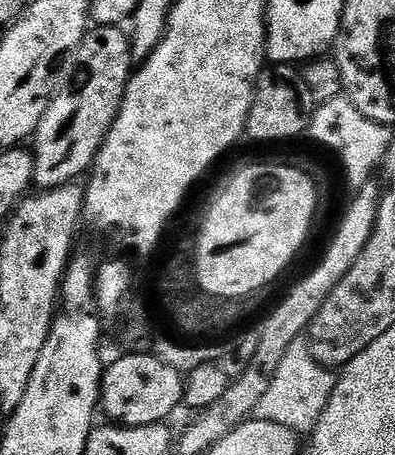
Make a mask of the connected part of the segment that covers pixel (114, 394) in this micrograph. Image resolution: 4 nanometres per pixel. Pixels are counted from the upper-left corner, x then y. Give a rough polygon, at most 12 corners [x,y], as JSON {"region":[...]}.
{"region":[[122,354],[101,377],[112,422],[142,427],[183,403],[182,372]]}

